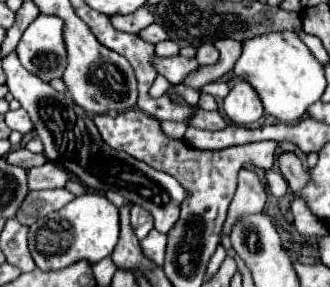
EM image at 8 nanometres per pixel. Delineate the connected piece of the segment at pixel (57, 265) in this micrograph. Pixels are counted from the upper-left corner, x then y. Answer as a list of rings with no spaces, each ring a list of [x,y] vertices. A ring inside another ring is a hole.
[[[88,192],[74,198],[70,204],[52,212],[50,216],[36,220],[28,232],[28,248],[40,270],[64,270],[80,260],[96,264],[102,258],[108,258],[118,242],[118,232],[118,208],[106,196]]]

